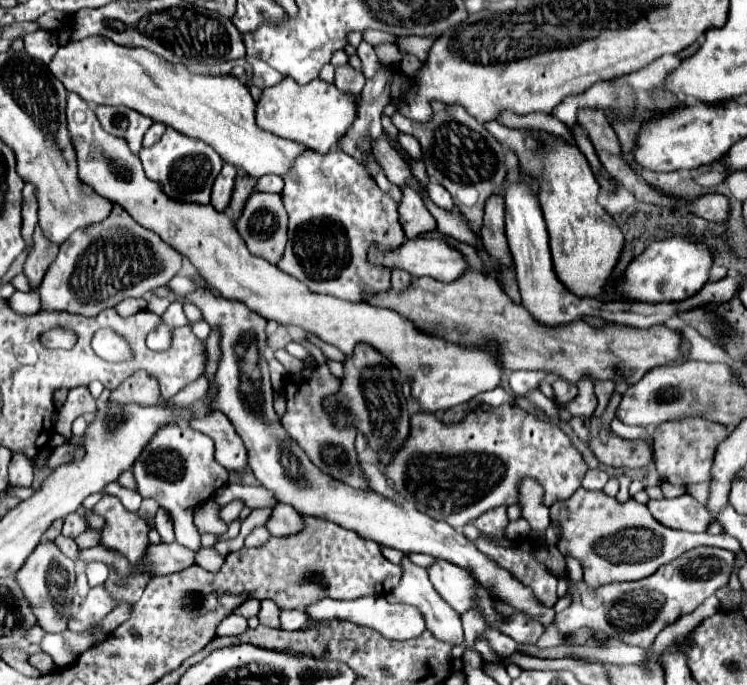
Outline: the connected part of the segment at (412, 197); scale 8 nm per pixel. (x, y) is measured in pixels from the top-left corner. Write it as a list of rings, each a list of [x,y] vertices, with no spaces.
[[[403,188],[403,202],[399,204],[399,220],[407,238],[415,238],[421,232],[437,228],[437,222],[423,204],[421,196],[411,188]]]

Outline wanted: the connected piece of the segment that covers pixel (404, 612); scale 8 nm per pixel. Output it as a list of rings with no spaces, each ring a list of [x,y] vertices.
[[[378,596],[377,598],[357,598],[351,602],[343,602],[343,600],[331,600],[331,598],[323,598],[315,604],[311,604],[307,608],[307,612],[311,614],[313,620],[325,620],[325,618],[341,618],[341,620],[351,620],[355,624],[361,626],[369,626],[379,630],[385,638],[391,640],[409,640],[409,638],[417,638],[425,632],[425,620],[419,614],[417,608],[405,604],[388,604],[385,596]]]

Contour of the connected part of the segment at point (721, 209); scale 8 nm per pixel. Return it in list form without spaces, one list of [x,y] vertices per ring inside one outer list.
[[[707,194],[689,204],[689,210],[705,220],[723,222],[729,216],[729,202],[723,194]]]

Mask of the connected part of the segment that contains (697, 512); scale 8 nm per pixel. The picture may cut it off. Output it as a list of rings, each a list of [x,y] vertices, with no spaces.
[[[683,494],[673,500],[649,500],[647,506],[655,520],[675,530],[705,532],[711,522],[707,508],[699,504],[691,494]]]

